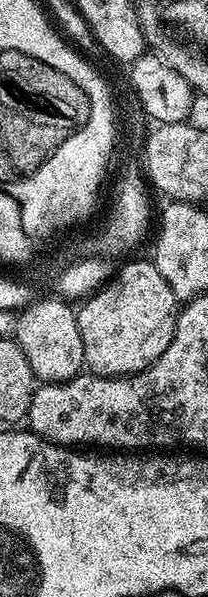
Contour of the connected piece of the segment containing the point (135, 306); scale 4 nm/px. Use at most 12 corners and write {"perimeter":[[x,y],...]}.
{"perimeter":[[130,260],[77,309],[85,367],[130,376],[168,350],[180,302]]}

